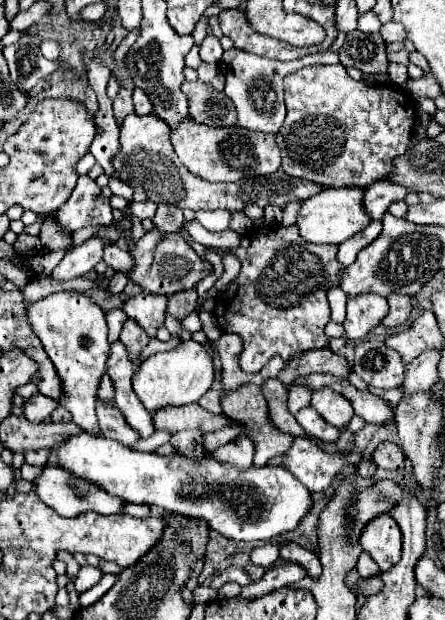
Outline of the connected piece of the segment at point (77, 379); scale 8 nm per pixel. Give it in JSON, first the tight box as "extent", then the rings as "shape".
{"extent":[28,292,110,434],"shape":[[[58,292],[28,306],[28,322],[38,334],[46,354],[50,356],[62,382],[62,406],[72,414],[72,422],[88,434],[98,434],[98,418],[94,412],[100,378],[106,372],[106,356],[110,344],[106,340],[108,326],[104,310],[78,292]]]}

